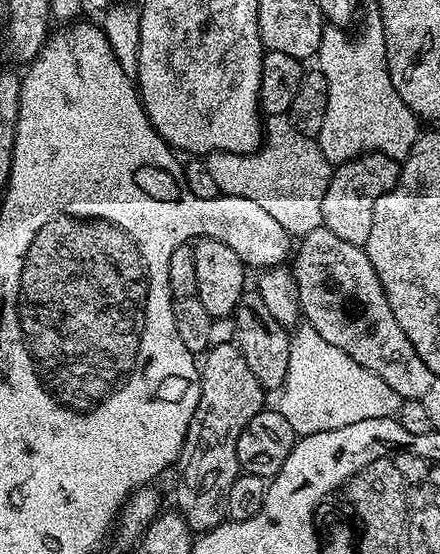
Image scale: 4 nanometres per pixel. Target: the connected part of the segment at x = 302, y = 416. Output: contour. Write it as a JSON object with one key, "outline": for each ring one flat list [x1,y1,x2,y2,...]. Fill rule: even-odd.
{"outline":[[311,331,308,338,310,356,291,355,288,386,277,393,276,410,288,418,288,426,292,426,295,434,311,436,368,418,390,418,397,413,400,398,388,382,372,374,372,370,364,370,360,362,352,362,344,350,336,350,320,334]]}

